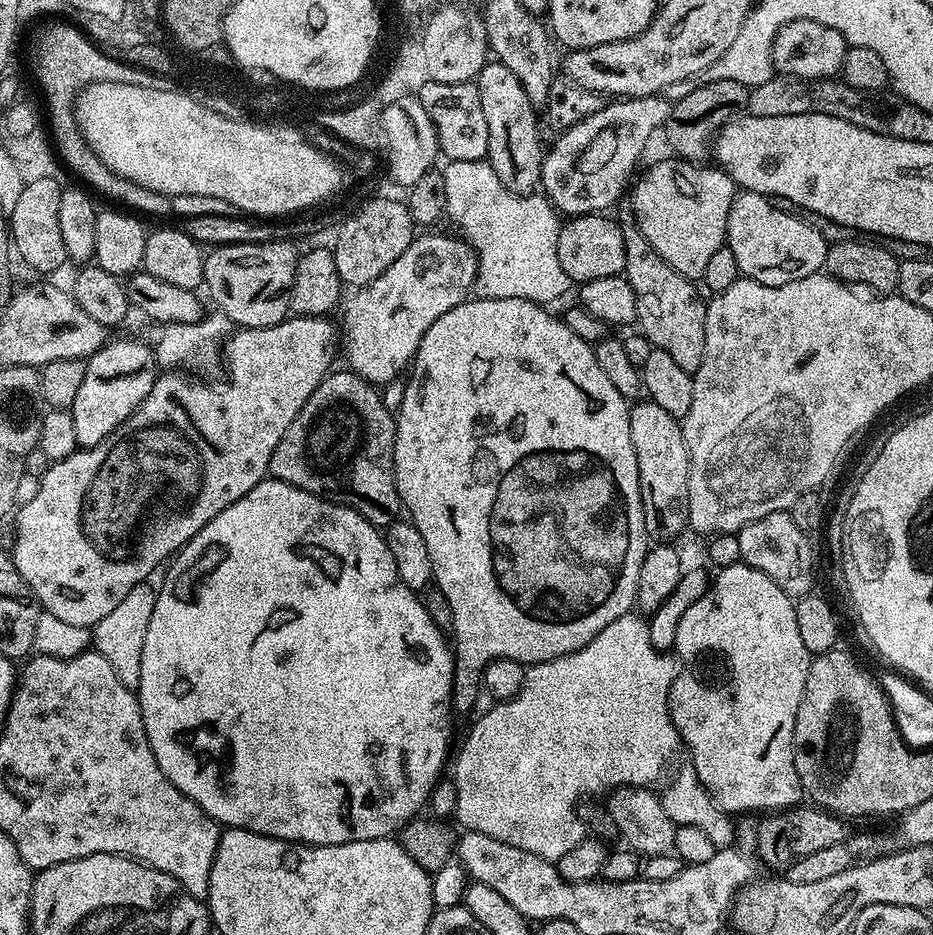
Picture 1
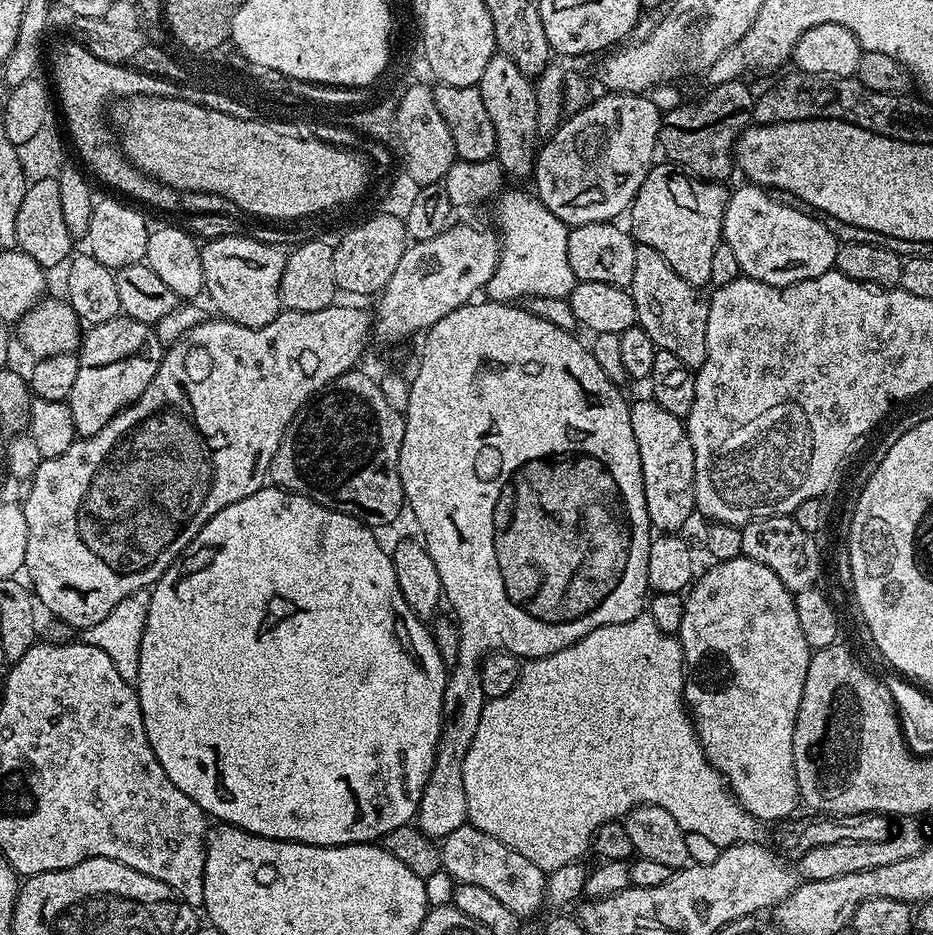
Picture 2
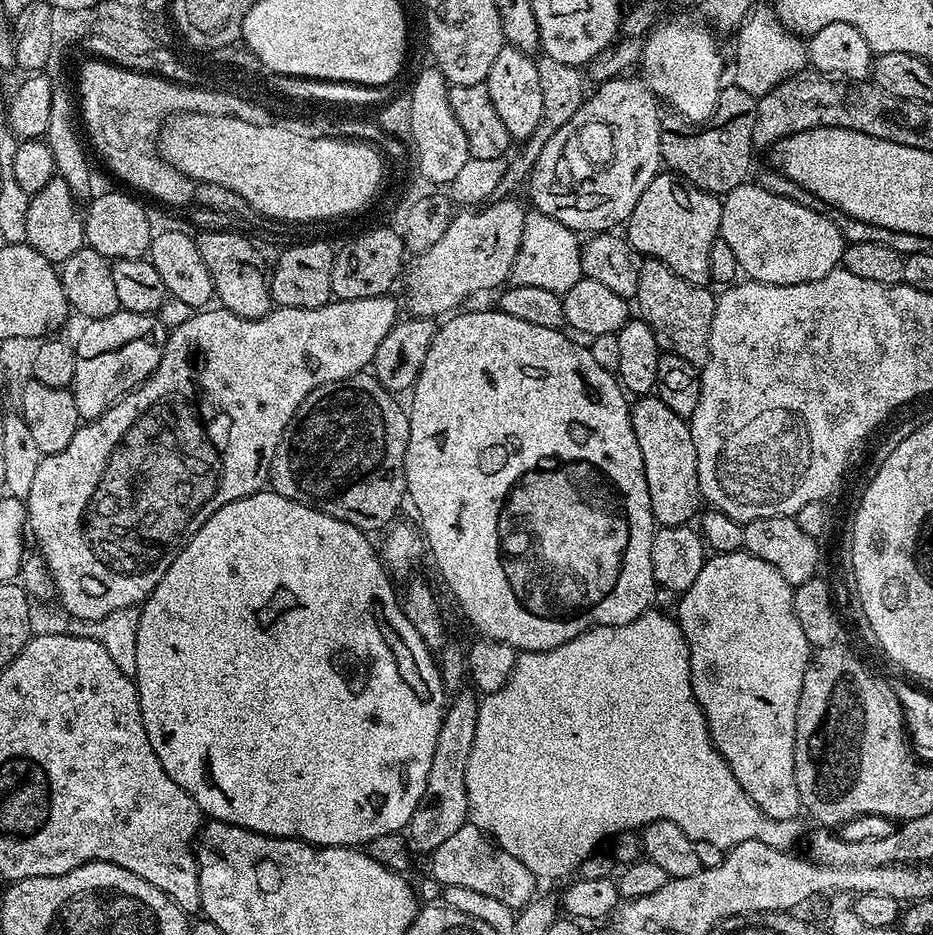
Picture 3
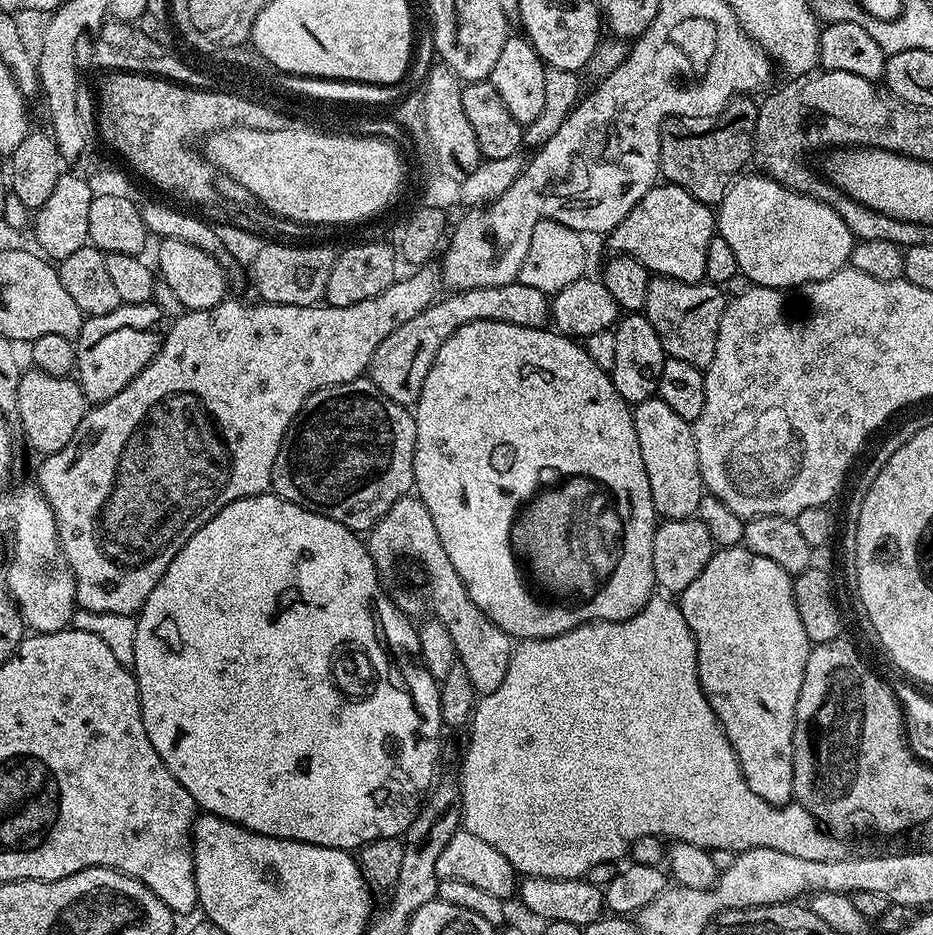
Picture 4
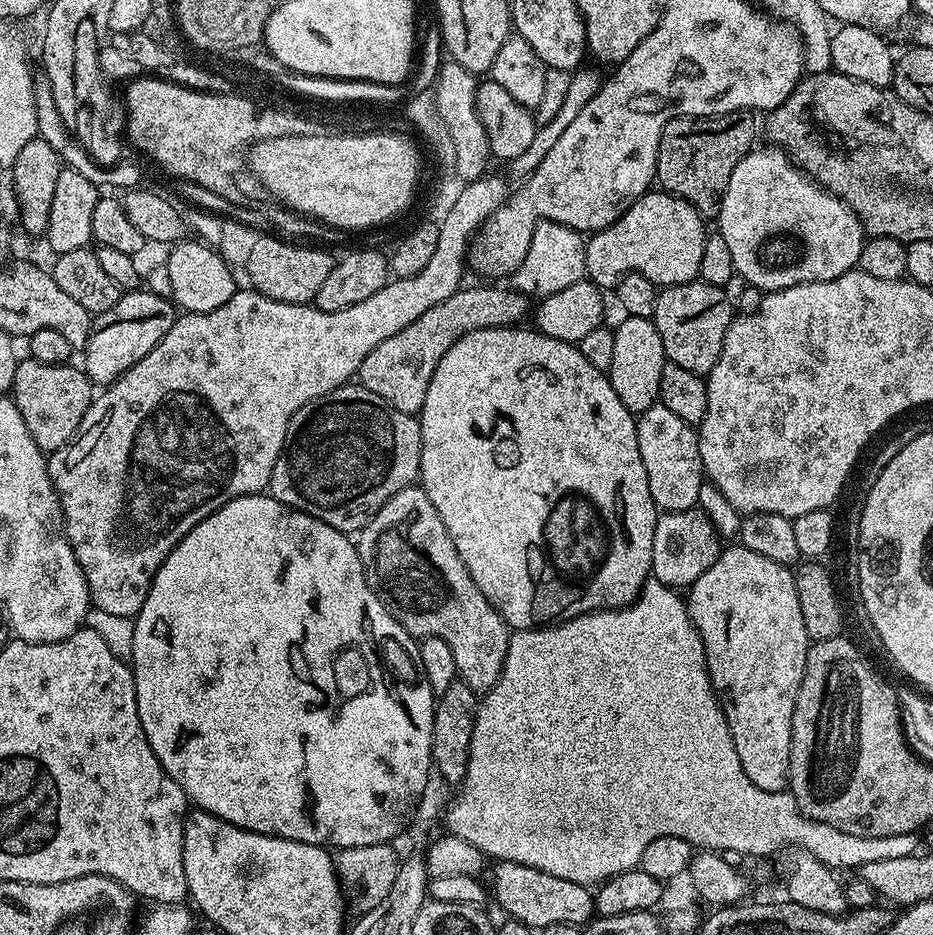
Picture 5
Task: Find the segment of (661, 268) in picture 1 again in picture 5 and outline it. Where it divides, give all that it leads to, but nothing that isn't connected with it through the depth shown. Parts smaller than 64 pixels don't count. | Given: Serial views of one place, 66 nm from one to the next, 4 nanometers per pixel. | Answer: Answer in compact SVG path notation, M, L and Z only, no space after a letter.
M703 282L669 284L657 291L651 321L658 330L658 338L662 338L665 357L671 363L702 377L714 370L722 354L726 330L734 319L732 300L726 293L724 288Z

